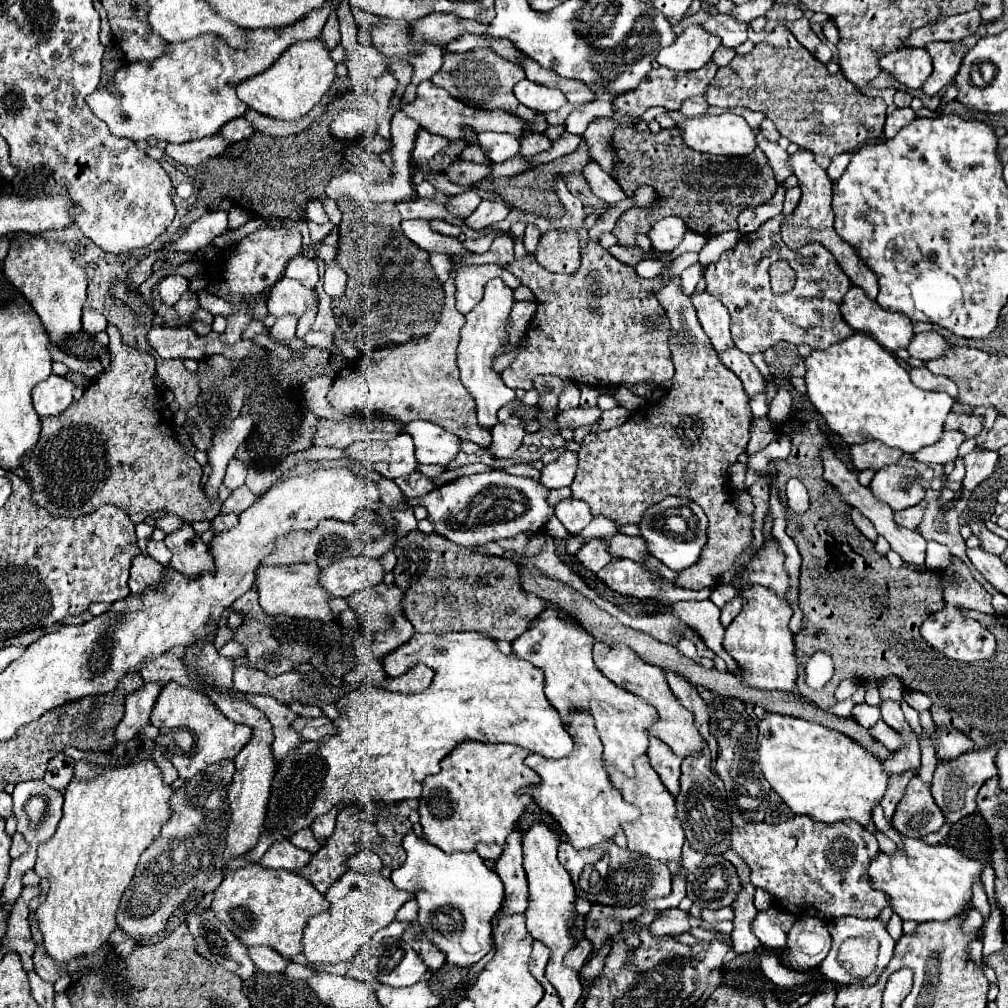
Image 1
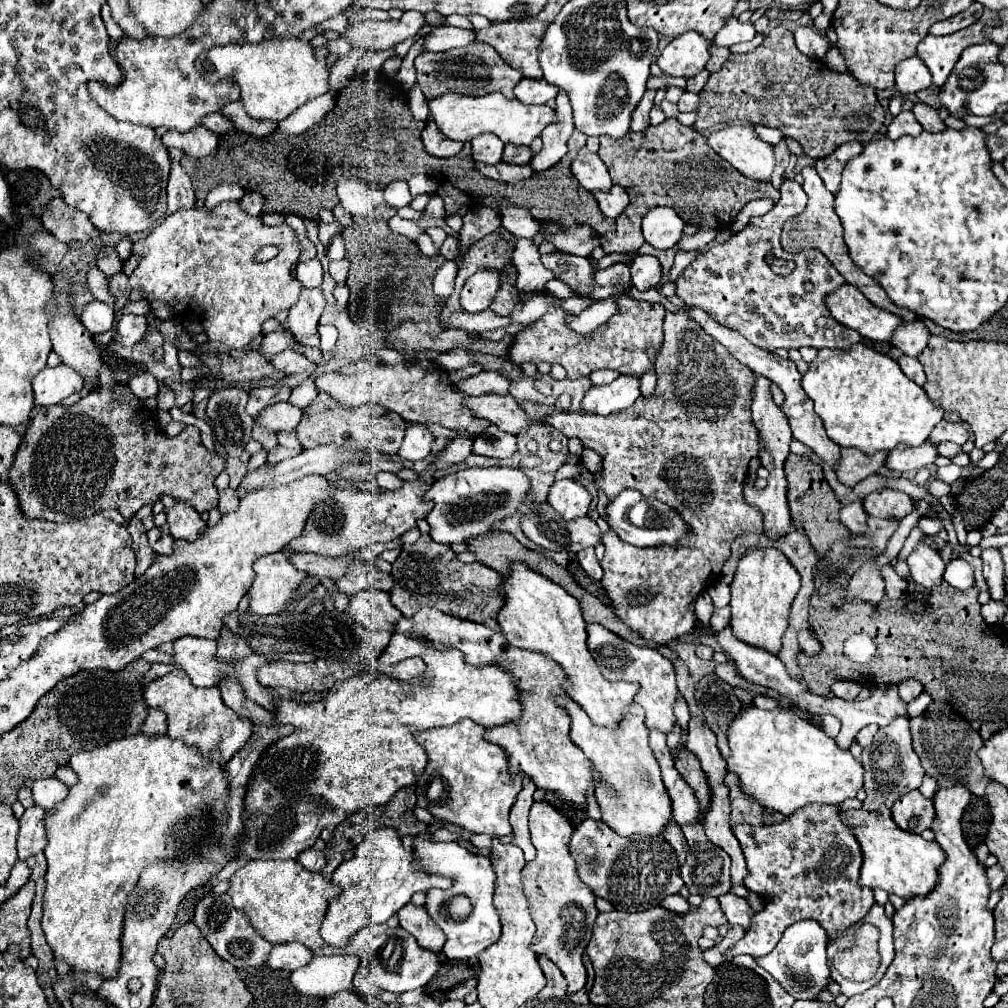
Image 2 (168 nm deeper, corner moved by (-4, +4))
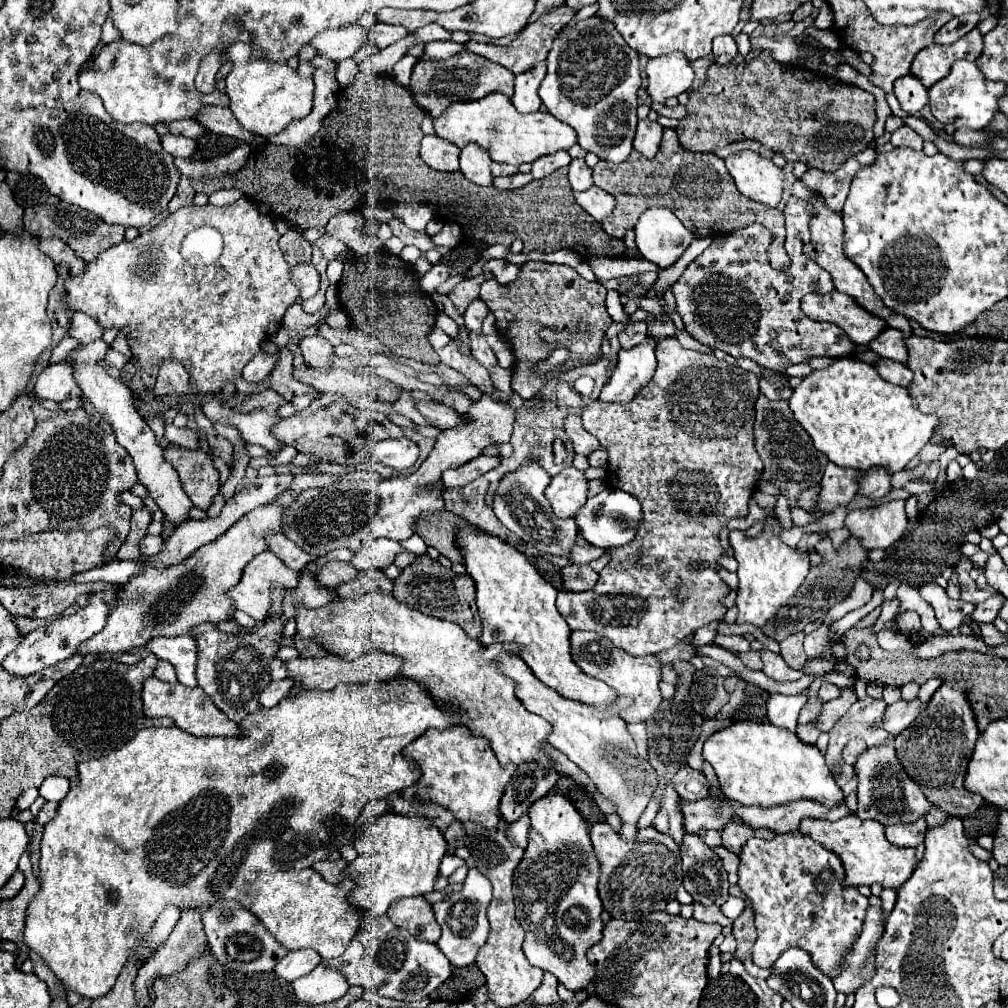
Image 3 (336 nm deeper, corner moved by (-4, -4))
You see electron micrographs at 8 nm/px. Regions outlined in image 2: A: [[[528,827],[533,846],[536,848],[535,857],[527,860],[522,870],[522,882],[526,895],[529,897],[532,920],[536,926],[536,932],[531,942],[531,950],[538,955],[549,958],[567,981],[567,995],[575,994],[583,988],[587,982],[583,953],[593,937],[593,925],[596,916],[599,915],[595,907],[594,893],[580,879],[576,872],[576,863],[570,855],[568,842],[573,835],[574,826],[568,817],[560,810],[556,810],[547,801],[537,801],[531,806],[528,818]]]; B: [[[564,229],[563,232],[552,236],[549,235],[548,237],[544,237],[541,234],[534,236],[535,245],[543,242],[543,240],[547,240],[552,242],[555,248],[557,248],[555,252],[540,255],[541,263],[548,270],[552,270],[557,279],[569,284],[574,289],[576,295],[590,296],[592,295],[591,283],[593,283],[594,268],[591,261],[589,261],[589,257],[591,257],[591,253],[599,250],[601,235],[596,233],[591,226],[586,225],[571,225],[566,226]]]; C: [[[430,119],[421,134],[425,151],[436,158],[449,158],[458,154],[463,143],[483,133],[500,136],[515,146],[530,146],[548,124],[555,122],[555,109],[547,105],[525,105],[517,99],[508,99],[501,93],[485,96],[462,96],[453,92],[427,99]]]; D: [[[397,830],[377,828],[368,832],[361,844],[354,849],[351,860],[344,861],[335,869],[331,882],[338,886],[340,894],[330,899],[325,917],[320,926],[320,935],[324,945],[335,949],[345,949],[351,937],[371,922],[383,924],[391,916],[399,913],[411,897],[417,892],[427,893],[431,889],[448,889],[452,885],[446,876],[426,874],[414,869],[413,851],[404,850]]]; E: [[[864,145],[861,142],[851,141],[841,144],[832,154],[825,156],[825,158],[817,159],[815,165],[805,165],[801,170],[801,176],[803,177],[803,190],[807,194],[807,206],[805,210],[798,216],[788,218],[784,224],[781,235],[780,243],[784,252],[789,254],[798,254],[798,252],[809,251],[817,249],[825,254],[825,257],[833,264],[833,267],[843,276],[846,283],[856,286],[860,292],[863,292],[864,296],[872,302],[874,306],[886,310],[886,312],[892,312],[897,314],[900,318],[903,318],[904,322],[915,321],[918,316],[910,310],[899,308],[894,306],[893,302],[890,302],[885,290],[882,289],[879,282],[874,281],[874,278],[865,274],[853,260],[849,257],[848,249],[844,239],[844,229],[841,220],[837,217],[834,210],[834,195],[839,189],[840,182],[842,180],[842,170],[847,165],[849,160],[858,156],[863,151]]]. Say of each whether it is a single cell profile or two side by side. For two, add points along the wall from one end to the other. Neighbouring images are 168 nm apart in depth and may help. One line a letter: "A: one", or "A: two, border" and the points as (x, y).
A: one
B: two, border (557, 251), (570, 252), (588, 258)
C: two, border (429, 119), (434, 122), (446, 137), (462, 143)
D: one
E: two, border (814, 165), (820, 180), (833, 195)

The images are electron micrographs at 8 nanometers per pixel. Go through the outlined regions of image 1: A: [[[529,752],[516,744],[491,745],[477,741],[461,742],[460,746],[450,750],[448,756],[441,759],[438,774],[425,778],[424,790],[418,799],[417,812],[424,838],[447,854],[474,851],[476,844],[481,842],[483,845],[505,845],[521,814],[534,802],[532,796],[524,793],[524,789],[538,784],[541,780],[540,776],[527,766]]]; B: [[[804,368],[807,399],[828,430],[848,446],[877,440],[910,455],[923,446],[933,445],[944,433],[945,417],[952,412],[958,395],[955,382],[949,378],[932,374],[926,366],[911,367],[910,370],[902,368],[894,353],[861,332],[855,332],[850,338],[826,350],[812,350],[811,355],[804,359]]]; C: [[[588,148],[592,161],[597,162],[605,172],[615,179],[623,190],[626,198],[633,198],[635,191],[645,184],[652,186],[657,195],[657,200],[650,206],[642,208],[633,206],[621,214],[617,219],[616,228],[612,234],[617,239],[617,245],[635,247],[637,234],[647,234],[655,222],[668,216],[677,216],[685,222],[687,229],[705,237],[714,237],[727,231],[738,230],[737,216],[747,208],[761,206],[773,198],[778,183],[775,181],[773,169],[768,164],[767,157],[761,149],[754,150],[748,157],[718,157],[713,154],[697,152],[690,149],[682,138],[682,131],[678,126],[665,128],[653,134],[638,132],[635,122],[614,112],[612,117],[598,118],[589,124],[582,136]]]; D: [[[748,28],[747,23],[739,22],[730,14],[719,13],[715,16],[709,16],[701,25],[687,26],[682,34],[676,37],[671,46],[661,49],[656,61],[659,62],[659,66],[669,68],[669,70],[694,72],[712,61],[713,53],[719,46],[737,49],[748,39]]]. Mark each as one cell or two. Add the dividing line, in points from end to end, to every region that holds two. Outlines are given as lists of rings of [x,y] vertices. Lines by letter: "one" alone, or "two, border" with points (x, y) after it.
A: one
B: two, border (908, 370), (908, 377), (914, 385), (927, 390), (945, 391), (955, 399)
C: two, border (634, 125), (620, 124), (612, 131), (611, 146), (615, 159), (613, 171), (609, 174)
D: two, border (701, 25), (705, 30), (718, 37), (721, 44)

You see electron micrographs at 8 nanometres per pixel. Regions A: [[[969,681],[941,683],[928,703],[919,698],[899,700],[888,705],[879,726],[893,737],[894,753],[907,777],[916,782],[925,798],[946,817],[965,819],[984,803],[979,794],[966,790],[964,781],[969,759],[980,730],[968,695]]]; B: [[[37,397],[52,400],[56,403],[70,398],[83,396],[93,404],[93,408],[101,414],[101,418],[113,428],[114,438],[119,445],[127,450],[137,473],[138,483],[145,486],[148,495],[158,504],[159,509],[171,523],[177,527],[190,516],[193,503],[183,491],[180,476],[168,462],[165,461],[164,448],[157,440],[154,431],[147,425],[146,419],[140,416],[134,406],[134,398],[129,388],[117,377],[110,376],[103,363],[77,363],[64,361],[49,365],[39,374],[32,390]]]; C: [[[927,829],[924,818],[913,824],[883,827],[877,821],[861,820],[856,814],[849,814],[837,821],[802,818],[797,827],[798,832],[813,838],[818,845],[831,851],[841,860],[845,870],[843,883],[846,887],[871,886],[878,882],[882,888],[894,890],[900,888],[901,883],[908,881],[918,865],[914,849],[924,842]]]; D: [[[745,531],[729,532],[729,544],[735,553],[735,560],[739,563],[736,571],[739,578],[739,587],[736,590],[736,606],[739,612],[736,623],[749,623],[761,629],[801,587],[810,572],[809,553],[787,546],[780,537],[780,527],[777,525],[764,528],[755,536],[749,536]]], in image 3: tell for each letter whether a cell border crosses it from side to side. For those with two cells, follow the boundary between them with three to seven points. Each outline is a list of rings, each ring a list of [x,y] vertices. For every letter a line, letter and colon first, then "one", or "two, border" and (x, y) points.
A: two, border (926, 703), (925, 708), (917, 717), (893, 738)
B: two, border (71, 362), (74, 370), (73, 376), (82, 392)
C: two, border (886, 827), (885, 838), (887, 840), (900, 847), (913, 849)
D: one

